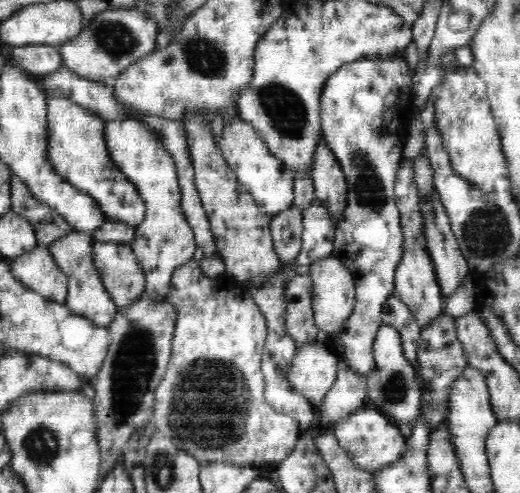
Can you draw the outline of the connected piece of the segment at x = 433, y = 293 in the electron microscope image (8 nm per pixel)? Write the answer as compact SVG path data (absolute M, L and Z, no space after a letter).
M400 161L396 171L394 183L395 201L401 212L401 230L404 233L404 253L400 265L394 276L395 295L407 304L410 312L415 316L419 326L430 325L444 309L444 297L441 294L441 286L437 283L436 271L426 249L422 211L420 208L421 196L414 182L413 162Z

